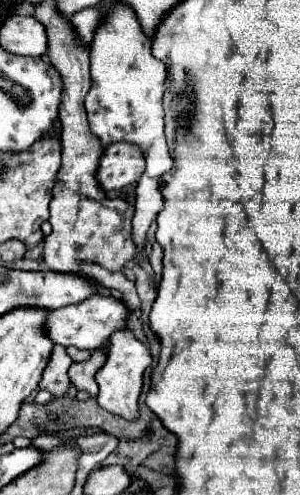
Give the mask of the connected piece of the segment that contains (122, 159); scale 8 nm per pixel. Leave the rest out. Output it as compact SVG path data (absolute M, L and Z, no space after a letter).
M112 143L100 159L98 181L104 191L132 185L144 171L144 155L134 143Z

